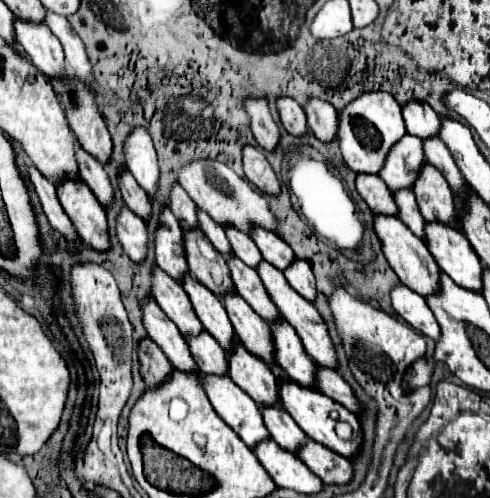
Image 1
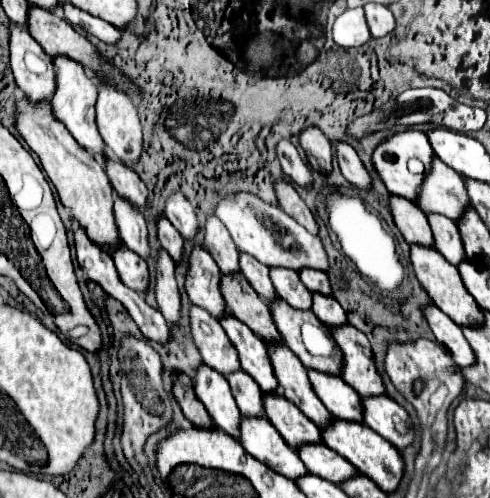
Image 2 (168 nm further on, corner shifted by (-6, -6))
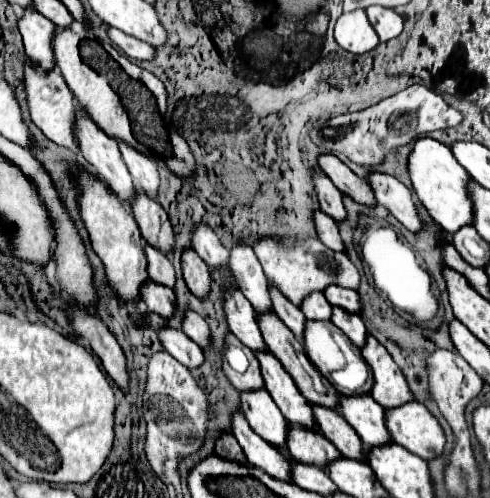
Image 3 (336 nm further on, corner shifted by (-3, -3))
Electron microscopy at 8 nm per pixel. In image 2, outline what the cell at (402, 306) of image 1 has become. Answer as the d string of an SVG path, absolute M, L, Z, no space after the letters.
M426 305L420 311L422 311L424 319L428 321L430 331L434 333L436 341L448 349L448 353L452 355L454 363L458 367L472 365L474 355L472 355L472 349L470 349L468 341L464 339L460 327L448 315L444 315L436 305Z

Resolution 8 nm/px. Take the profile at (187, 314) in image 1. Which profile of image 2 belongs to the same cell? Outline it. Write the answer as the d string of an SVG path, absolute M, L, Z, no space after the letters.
M196 305L190 307L188 315L190 315L192 341L196 343L204 363L222 375L240 369L238 353L224 335L224 329L220 327L218 319L212 319L208 311Z

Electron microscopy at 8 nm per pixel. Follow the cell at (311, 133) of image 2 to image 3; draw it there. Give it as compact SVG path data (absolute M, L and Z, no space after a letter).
M333 154L319 156L319 166L343 194L351 196L355 202L359 202L363 206L369 206L369 208L377 206L373 188L367 184L367 180L353 174L337 156L333 156Z

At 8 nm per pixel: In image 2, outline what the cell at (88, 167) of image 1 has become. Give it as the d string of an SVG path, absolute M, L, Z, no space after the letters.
M116 195L114 215L116 215L116 227L120 231L120 239L124 241L124 245L146 259L150 255L150 247L146 241L148 231L146 231L146 223L140 209L132 205L128 199Z

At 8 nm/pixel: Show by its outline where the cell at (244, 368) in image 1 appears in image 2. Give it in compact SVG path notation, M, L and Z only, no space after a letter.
M264 395L264 411L268 421L278 429L290 447L320 443L320 429L282 395Z

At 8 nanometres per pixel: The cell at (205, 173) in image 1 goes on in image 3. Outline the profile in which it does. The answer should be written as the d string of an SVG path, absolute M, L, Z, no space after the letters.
M317 238L303 240L297 246L285 246L279 240L255 240L251 242L251 248L261 260L263 270L271 280L271 284L295 306L301 306L305 296L309 296L311 292L323 292L323 288L329 284L337 284L341 288L351 288L351 290L359 290L361 286L361 274L357 266L349 260L349 256L333 252Z

